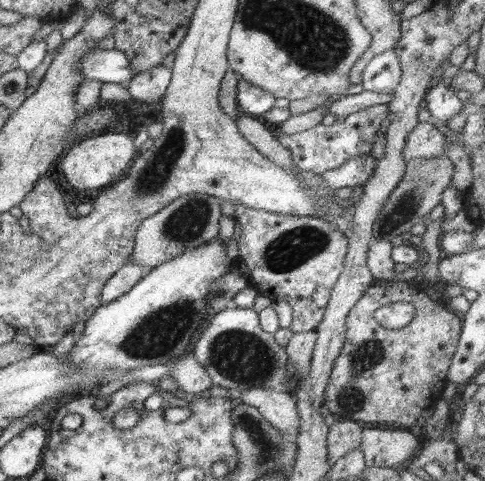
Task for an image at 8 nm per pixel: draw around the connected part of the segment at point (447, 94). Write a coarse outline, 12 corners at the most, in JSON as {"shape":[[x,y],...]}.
{"shape":[[442,82],[424,100],[431,119],[444,122],[463,106],[456,90]]}

